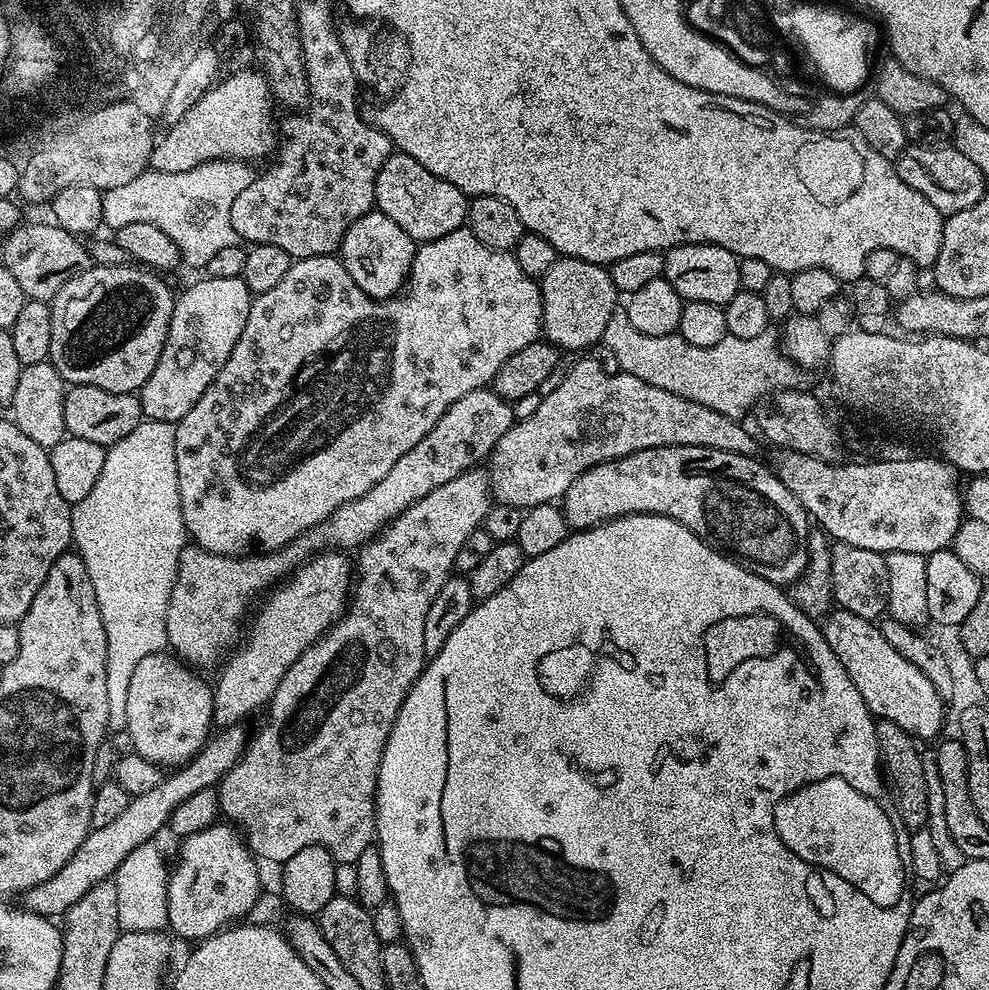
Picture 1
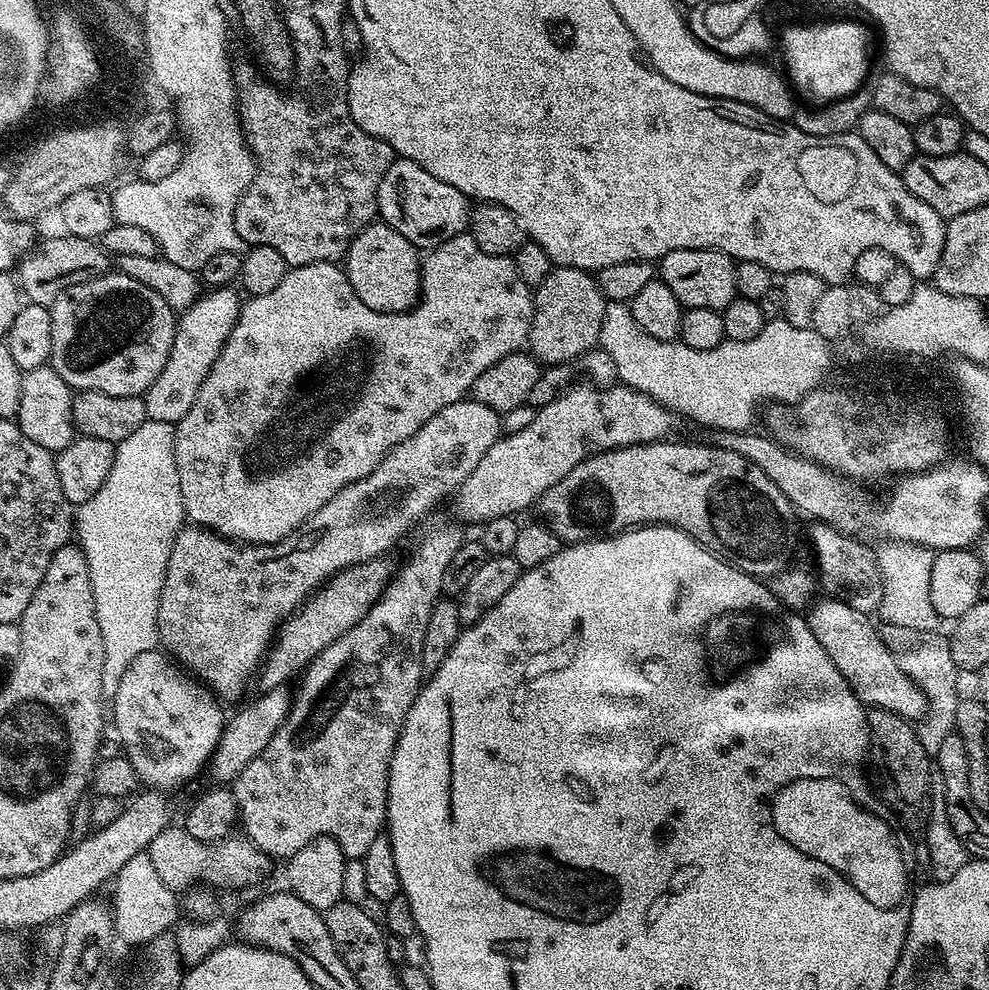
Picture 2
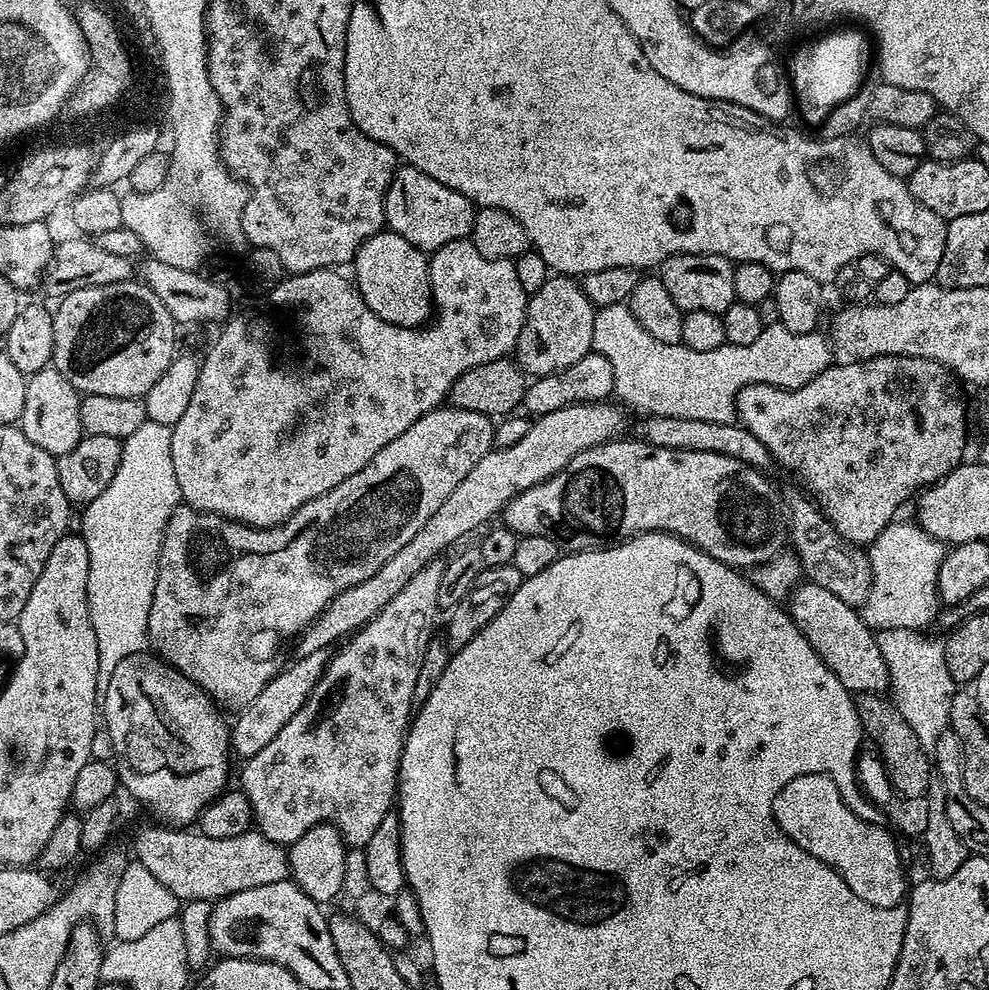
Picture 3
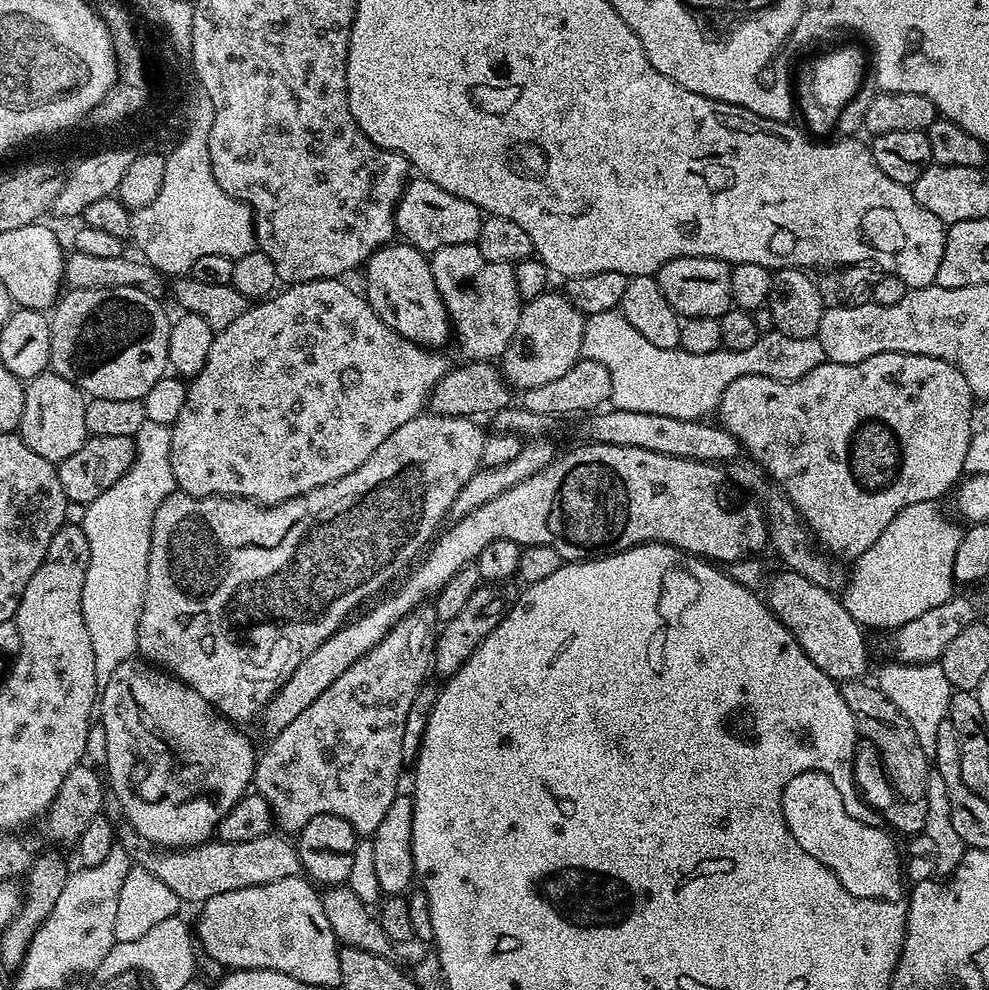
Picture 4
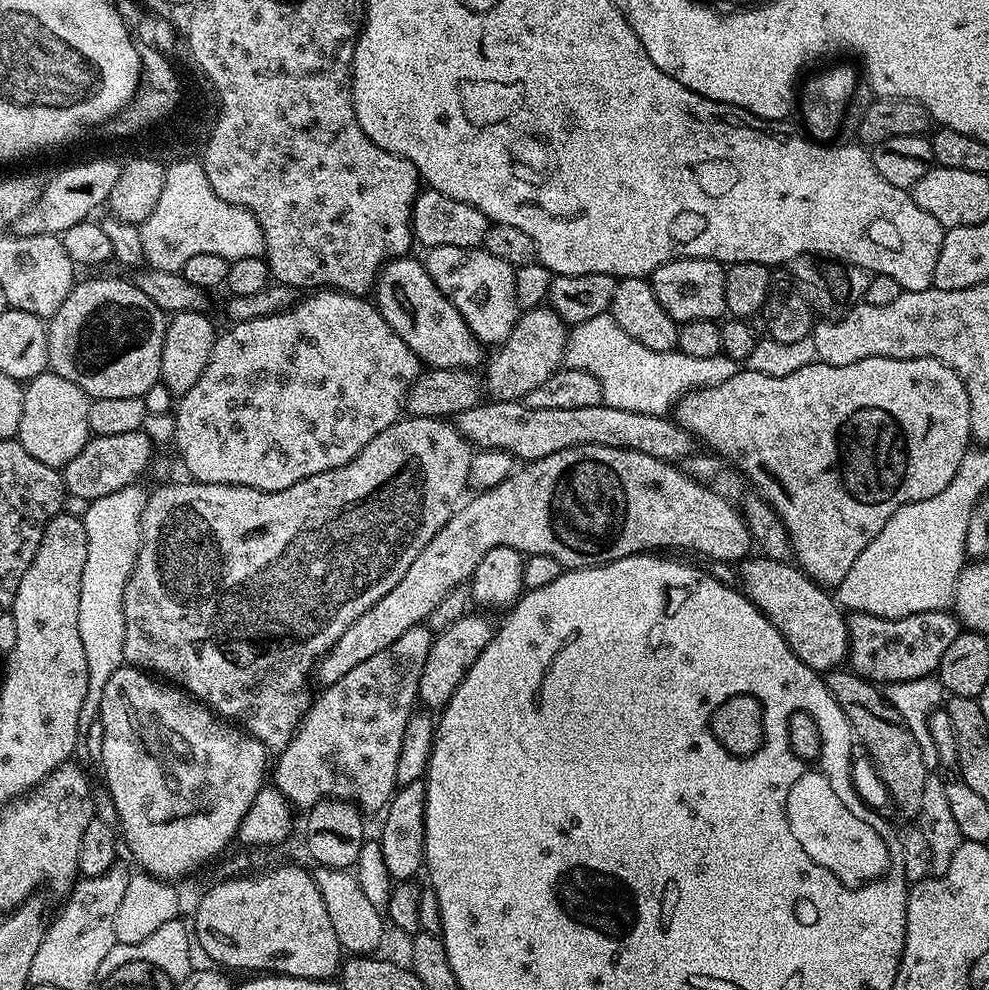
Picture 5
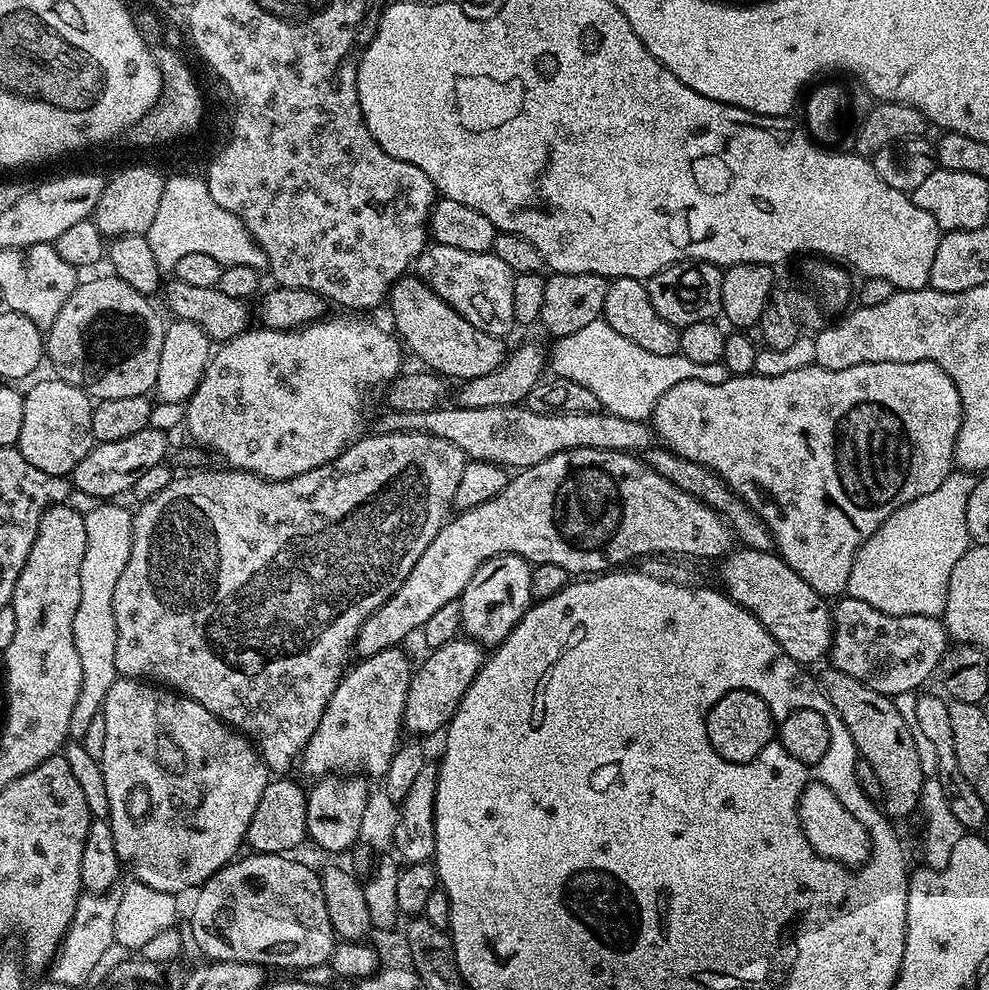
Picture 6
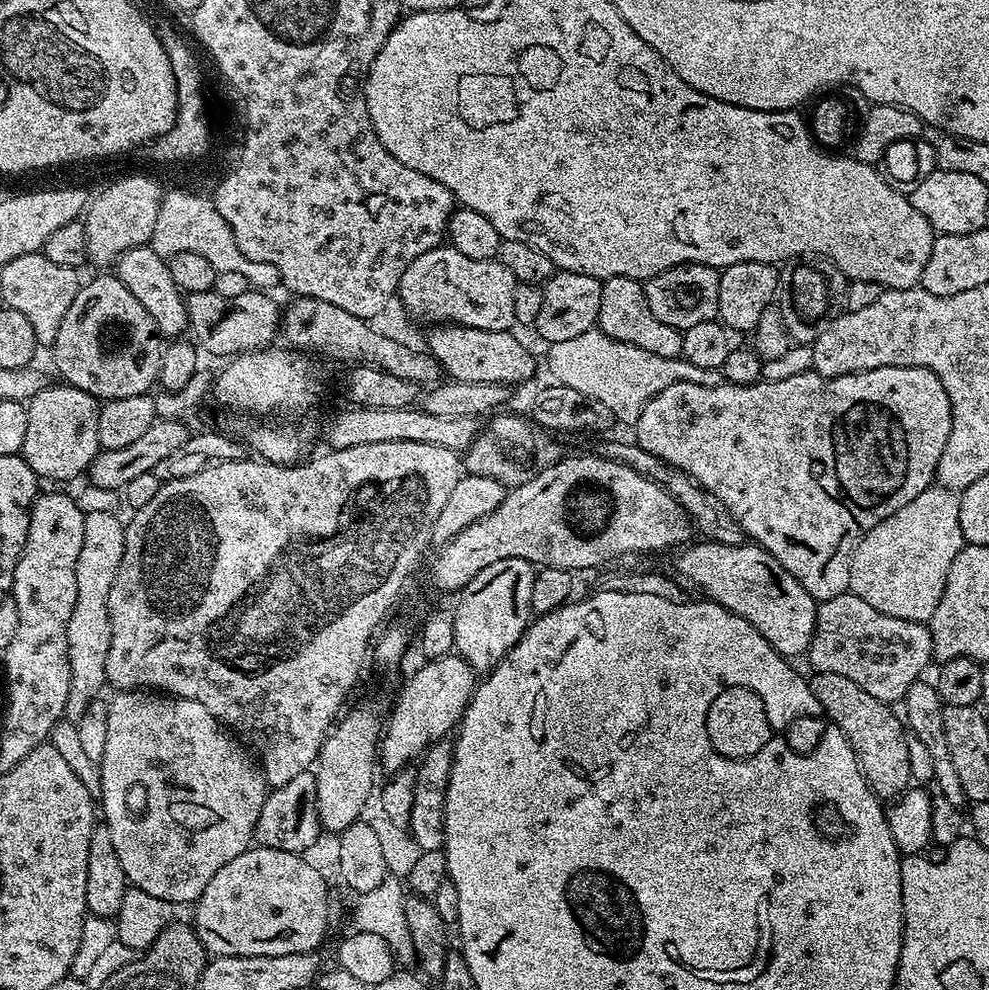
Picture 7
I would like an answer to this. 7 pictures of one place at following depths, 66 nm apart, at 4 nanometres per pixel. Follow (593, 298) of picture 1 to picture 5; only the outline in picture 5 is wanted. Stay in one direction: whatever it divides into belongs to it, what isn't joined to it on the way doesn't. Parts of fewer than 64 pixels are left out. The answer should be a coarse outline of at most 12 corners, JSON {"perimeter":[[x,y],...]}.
{"perimeter":[[521,311],[487,361],[486,392],[523,401],[564,364],[570,328]]}

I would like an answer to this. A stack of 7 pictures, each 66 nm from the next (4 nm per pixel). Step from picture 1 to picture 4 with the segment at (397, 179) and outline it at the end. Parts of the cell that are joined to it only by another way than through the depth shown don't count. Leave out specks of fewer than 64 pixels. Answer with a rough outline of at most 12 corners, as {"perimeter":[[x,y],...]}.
{"perimeter":[[409,179],[397,233],[425,254],[475,244],[474,202]]}

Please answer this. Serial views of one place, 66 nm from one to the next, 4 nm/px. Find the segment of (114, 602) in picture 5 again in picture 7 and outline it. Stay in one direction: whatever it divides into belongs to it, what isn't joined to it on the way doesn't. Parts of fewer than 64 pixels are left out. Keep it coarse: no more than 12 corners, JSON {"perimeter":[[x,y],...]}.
{"perimeter":[[87,514],[66,626],[75,722],[106,688],[125,521]]}

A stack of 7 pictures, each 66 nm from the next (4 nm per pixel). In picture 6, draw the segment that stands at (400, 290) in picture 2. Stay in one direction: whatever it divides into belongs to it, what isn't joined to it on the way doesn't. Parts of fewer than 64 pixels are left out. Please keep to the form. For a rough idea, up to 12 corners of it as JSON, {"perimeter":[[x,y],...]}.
{"perimeter":[[418,275],[392,285],[395,335],[456,382],[498,370],[505,341]]}

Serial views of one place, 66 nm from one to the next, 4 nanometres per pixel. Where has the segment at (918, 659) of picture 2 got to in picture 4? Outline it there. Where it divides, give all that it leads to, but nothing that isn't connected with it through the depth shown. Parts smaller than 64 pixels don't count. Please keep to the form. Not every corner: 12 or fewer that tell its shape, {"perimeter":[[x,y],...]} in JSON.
{"perimeter":[[938,662],[891,663],[876,685],[929,760],[954,690]]}

